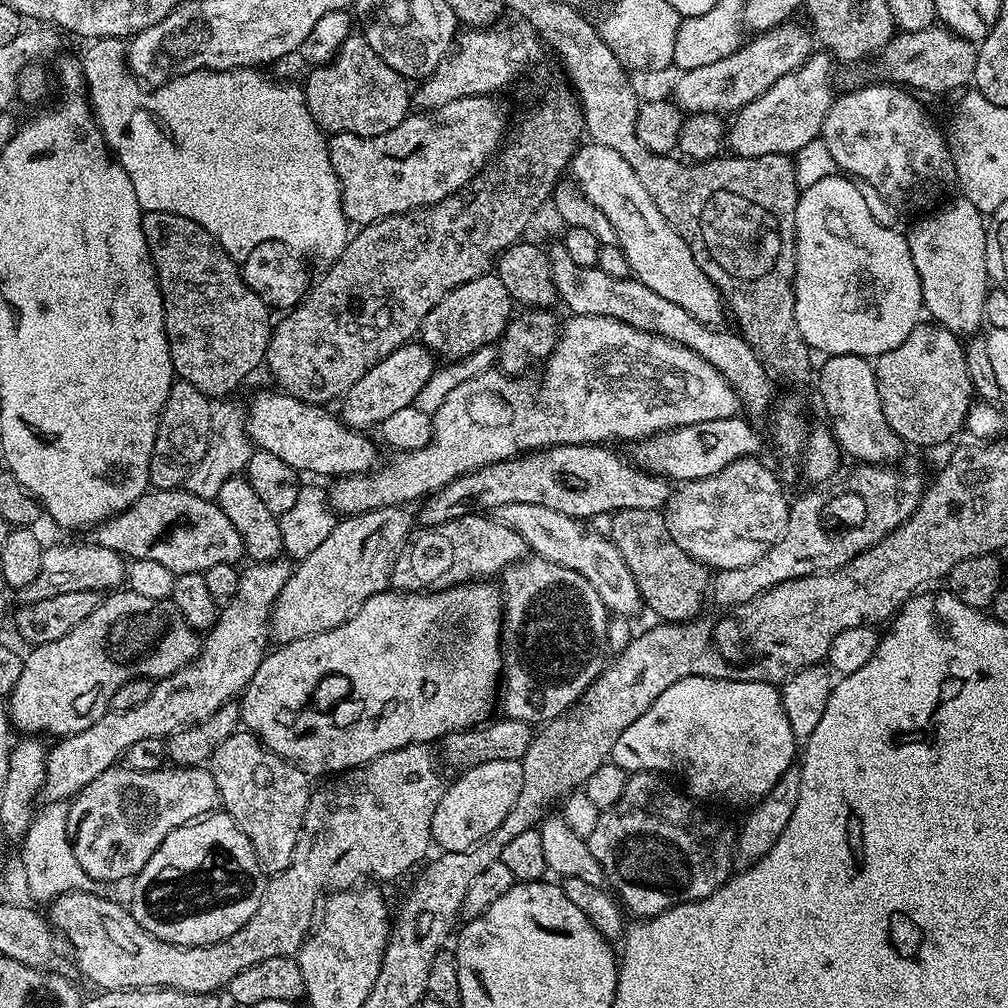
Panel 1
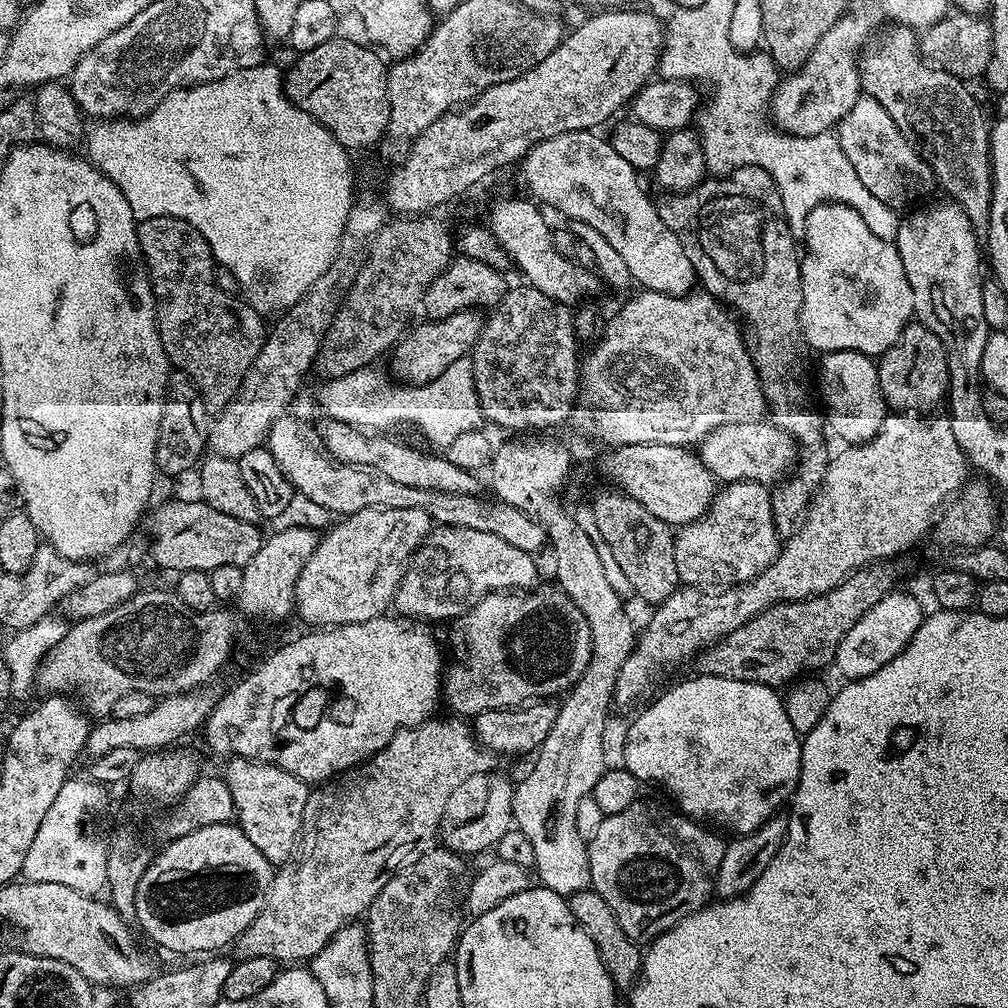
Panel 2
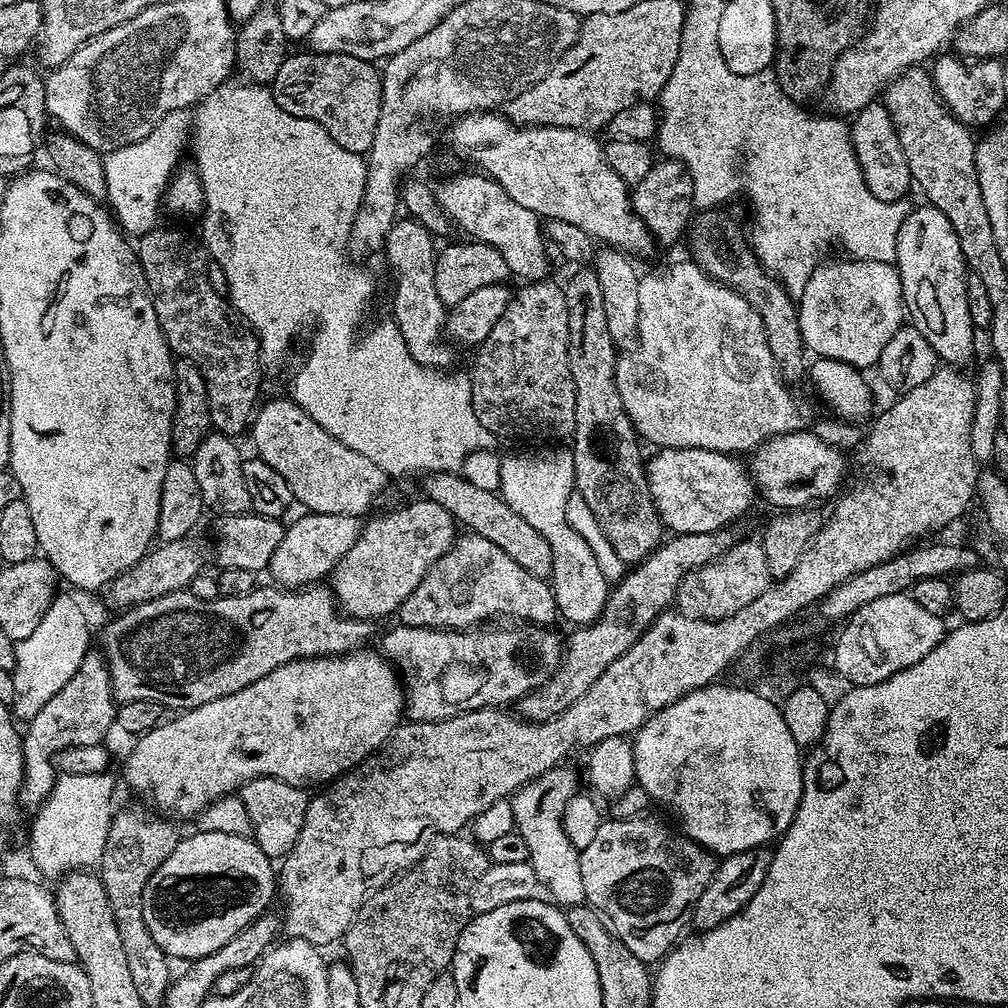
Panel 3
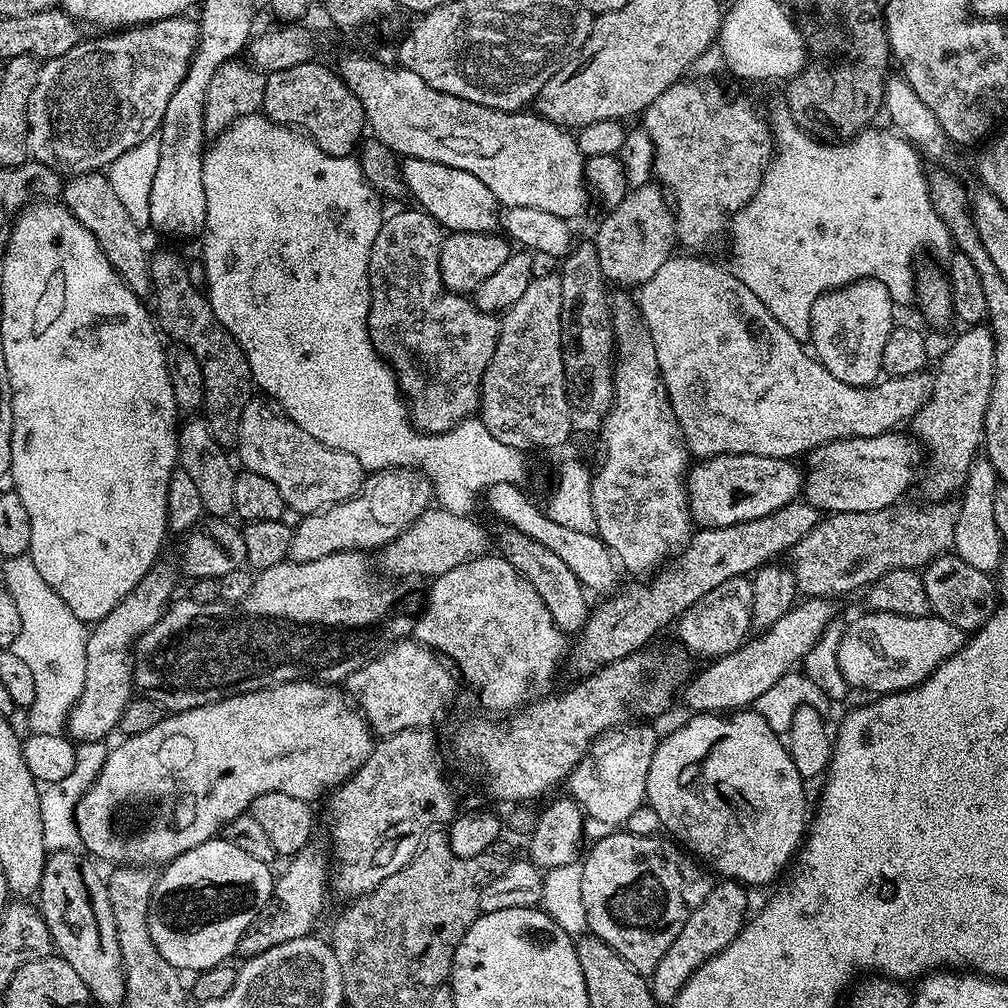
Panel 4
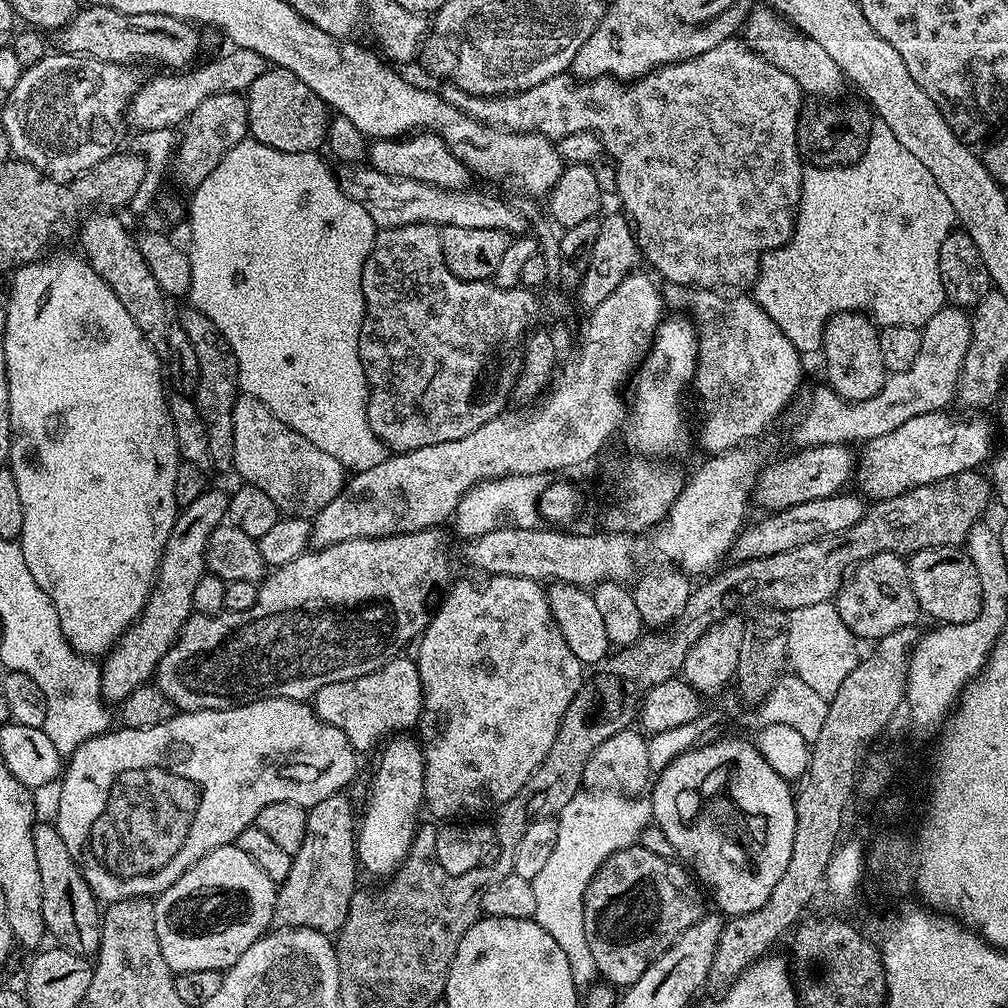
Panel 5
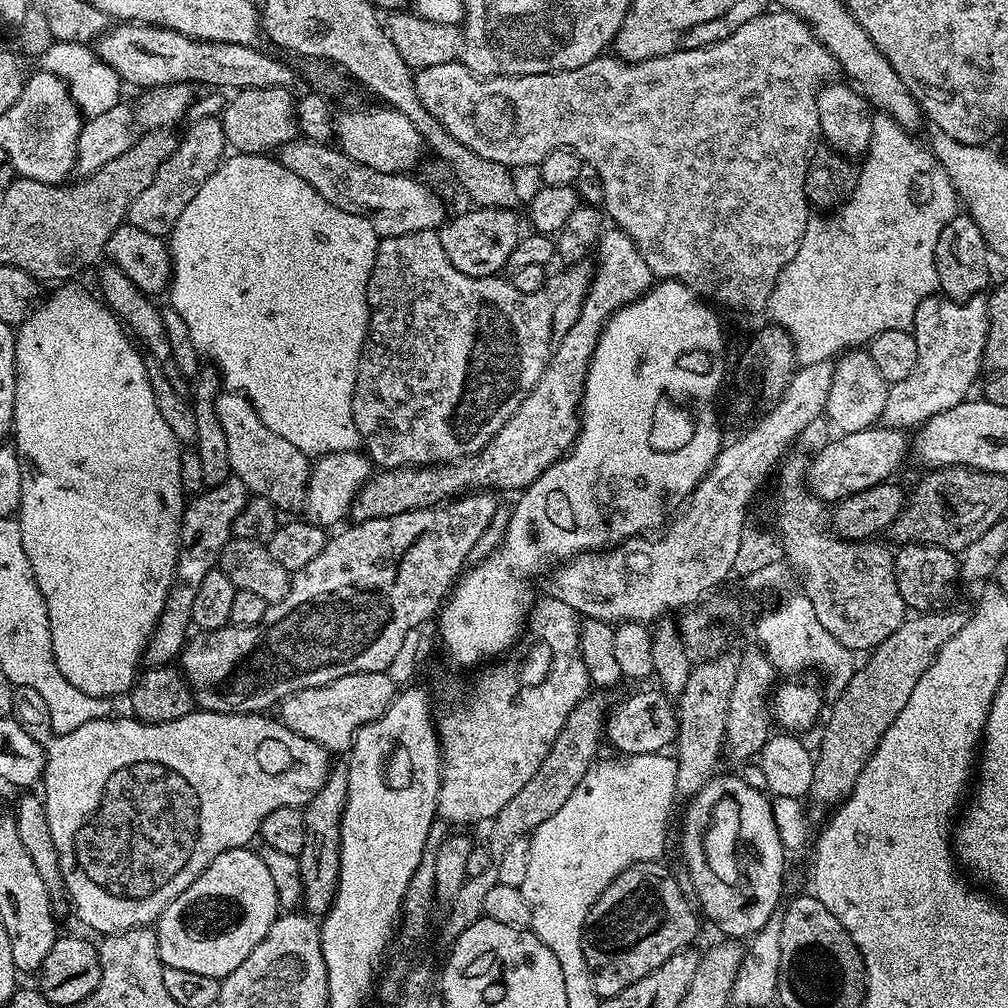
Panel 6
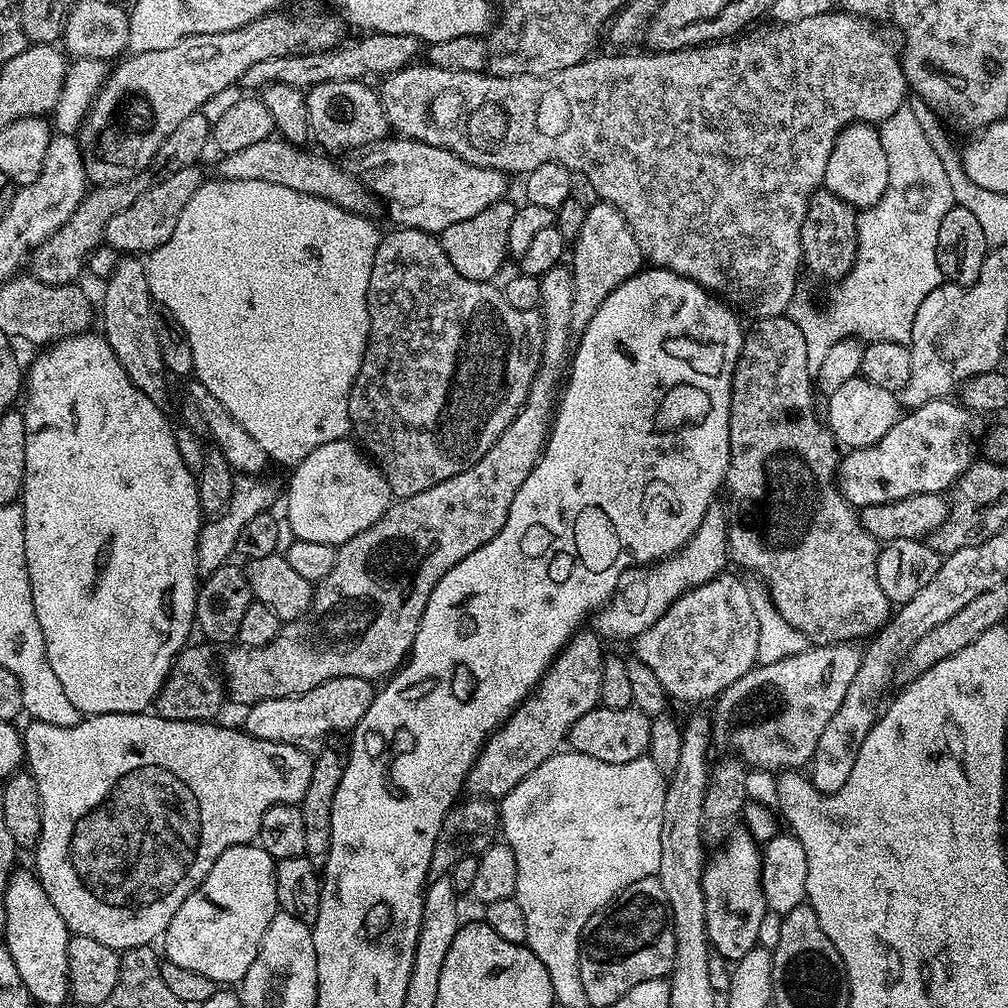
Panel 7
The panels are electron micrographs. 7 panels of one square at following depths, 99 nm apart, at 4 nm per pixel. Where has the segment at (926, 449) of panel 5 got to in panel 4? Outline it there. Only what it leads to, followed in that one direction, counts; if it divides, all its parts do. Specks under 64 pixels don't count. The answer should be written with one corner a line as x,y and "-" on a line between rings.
893,430
880,436
870,438
846,438
835,440
813,448
807,453
808,468
804,472
804,487
802,489
803,503
819,508
821,513
834,512
873,512
883,508
893,507
905,499
904,491
916,480
916,471
922,468
922,445
919,440
903,431

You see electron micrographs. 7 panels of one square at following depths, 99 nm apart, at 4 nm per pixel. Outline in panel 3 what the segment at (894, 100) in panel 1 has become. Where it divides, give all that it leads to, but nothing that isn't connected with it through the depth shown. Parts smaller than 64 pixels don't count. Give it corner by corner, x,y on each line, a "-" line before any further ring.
873,102
855,113
853,120
856,121
851,121
850,131
854,154
858,158
870,194
874,194
874,198
879,200
903,201
903,196
907,194
908,187
913,187
914,181
906,162
906,154
902,150
902,142
898,142
892,116
883,103

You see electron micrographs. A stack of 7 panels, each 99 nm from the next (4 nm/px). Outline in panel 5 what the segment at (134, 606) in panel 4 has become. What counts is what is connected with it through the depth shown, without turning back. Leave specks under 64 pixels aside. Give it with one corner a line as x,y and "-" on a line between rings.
208,488
192,504
179,509
174,530
170,530
170,538
166,538
166,546
162,550
156,579
152,581
152,593
140,611
140,617
120,635
111,651
103,657
100,692
109,705
123,704
125,698
134,694
134,690
155,677
158,662
162,662
166,650
174,646
182,626
186,626
193,616
194,586
198,586
198,578
206,574
204,555
210,534
214,534
219,524
225,523
228,498
227,491

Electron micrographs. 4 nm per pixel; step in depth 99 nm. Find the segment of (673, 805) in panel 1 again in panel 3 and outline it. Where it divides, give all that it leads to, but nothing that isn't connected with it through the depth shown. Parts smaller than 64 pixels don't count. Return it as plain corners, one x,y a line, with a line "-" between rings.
605,819
598,826
598,834
594,834
590,846
579,851
585,901
608,921
612,931
624,943
626,950
634,954
634,958
652,966
663,960
685,935
692,922
694,906
698,906
698,898
702,898
706,886
710,886
710,878
714,878
718,860
701,844
694,843
679,831
671,832
656,820
644,819

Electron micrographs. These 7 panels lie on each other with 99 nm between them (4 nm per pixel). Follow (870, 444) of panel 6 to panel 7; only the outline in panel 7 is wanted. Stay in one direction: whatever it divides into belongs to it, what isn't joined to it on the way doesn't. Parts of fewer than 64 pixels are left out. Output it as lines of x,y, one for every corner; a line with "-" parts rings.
945,398
943,400
935,400
934,402
926,402
926,406
918,406
911,410
905,411
900,419
896,421
894,426
890,426
890,430
882,438
878,438
878,442
874,442
865,448
854,448
843,453
842,459
838,465
838,483
840,486
840,493
852,503
852,507
859,510
866,506
878,506
882,502
898,502
902,498
910,498
914,494
930,494
931,492
938,492
941,494
947,493
949,489
955,485
960,476
972,467
974,461
978,456
978,436
976,440
976,431
980,428
981,417
972,411
967,410
962,403
957,402
952,398

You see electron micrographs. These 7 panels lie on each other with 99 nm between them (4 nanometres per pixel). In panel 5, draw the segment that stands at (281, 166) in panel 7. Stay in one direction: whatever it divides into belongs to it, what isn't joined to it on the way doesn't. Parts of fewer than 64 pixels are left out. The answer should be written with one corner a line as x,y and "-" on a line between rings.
348,166
342,172
342,187
354,202
358,202
370,214
377,229
397,228
411,224
433,226
470,226
474,230
502,230
515,238
525,235
530,220
512,204
506,204
494,196
483,196
480,192
465,190
454,192
432,187
417,180
402,180
382,174
371,166

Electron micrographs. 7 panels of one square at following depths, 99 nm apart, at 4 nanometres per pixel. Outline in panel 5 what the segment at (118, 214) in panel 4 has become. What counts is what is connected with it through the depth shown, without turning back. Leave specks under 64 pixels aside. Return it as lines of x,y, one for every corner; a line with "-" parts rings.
110,212
102,214
104,215
98,218
88,219
81,228
81,251
91,268
110,285
114,294
118,295
118,300
137,322
138,328
142,330
155,352
162,358
167,357
170,327
166,310
167,297
150,272
135,235
132,236
125,224
116,217
119,215

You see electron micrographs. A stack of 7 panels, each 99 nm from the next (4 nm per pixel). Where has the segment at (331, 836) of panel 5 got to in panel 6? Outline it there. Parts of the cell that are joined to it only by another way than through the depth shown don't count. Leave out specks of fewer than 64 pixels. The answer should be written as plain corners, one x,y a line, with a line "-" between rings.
333,763
328,769
328,777
322,790
318,790
318,794
314,794
314,798
310,798
310,802
303,805
302,808
306,822
306,846
302,846
302,854
299,856
304,879
303,907
312,914
327,912
336,897
338,874
340,873
342,814
346,810
349,786
347,763

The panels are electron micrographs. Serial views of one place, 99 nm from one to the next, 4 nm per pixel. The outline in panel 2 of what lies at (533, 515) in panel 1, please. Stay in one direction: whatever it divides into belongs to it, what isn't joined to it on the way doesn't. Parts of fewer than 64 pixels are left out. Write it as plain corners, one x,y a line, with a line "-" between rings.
282,415
273,422
266,447
270,454
274,454
274,462
282,466
282,472
286,474
293,489
299,495
318,502
318,506
326,506
329,513
343,518
367,508
417,508
426,510
426,514
436,526
483,530
485,534
498,534
498,538
510,542
510,546
518,546
518,550
526,550
533,554
539,553
540,547
545,547
545,527
522,510
501,503
496,498
482,500
483,497
479,495
442,493
404,486
386,478
385,474
379,473
375,468
342,464
332,459
325,451
321,433
316,428
312,429
306,421
292,415

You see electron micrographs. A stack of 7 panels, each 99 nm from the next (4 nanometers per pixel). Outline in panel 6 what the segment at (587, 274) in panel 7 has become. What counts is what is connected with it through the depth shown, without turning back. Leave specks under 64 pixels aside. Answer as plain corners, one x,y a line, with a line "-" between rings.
615,226
605,227
604,233
596,241
594,249
594,271
592,284
582,304
582,310
578,314
578,322
566,330
566,338
558,342
558,350
550,358
546,370
542,370
542,378
526,394
526,402
518,406
518,410
494,434
492,441
487,444
476,456
468,456
464,460
458,460
455,464
437,464
435,466
413,466
411,468
389,468
375,473
356,496
351,505
350,516
353,521
373,520
374,518
390,518
394,514
402,514
419,508
432,508
436,504
443,504
449,500
455,500
457,496
465,495
469,490
497,490
496,488
517,488
523,490
529,488
539,476
542,475
551,464
557,464
565,456
580,432
580,418
584,403
584,383
588,373
588,363
592,361
602,330
608,324
608,319
620,308
625,308
630,302
644,295
654,283
654,277
650,266
646,266
646,258
638,250
638,246
621,228

